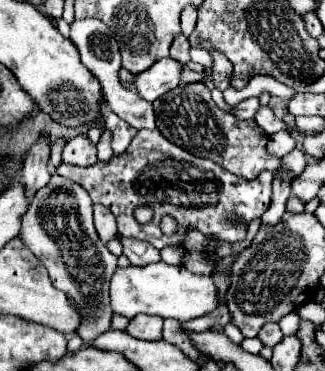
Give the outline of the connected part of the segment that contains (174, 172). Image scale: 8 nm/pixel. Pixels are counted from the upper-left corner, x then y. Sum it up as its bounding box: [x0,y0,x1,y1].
[56,128,274,250]

